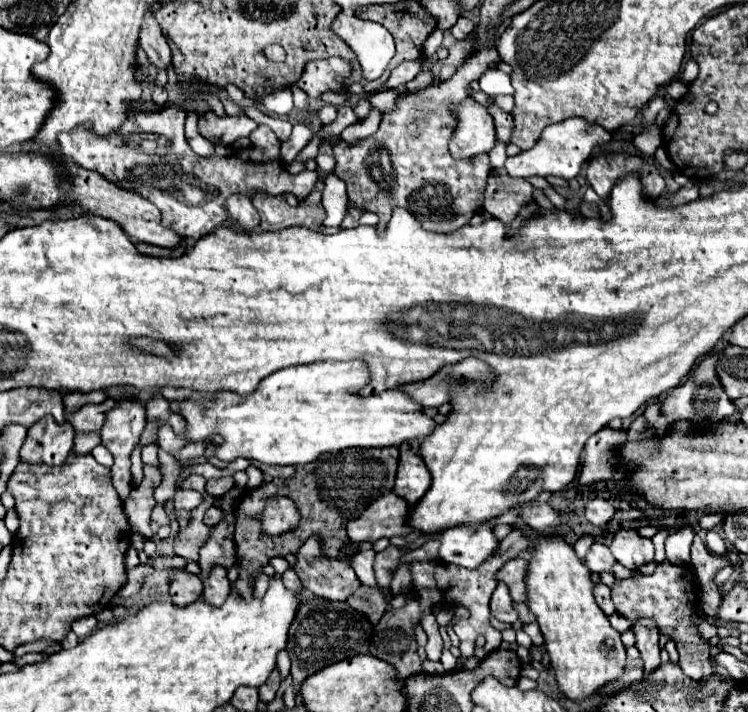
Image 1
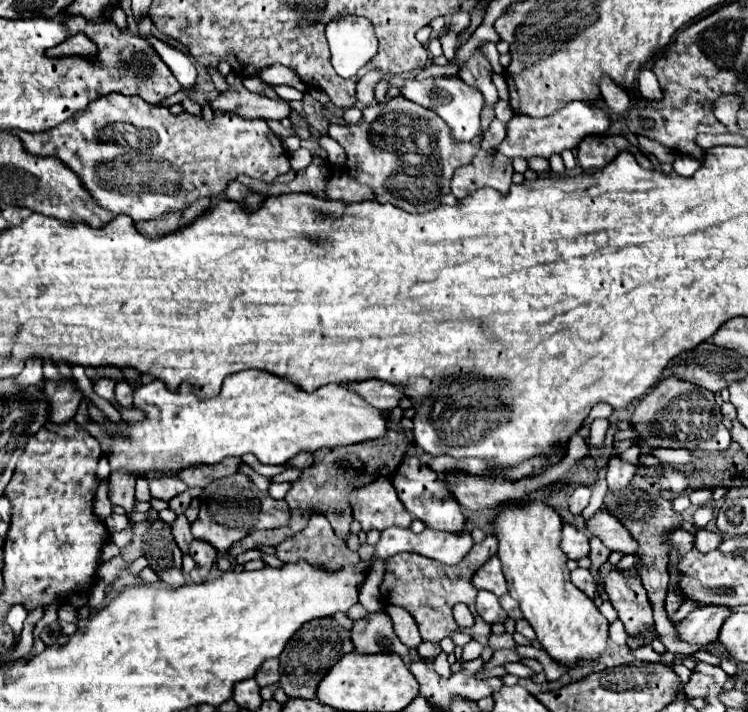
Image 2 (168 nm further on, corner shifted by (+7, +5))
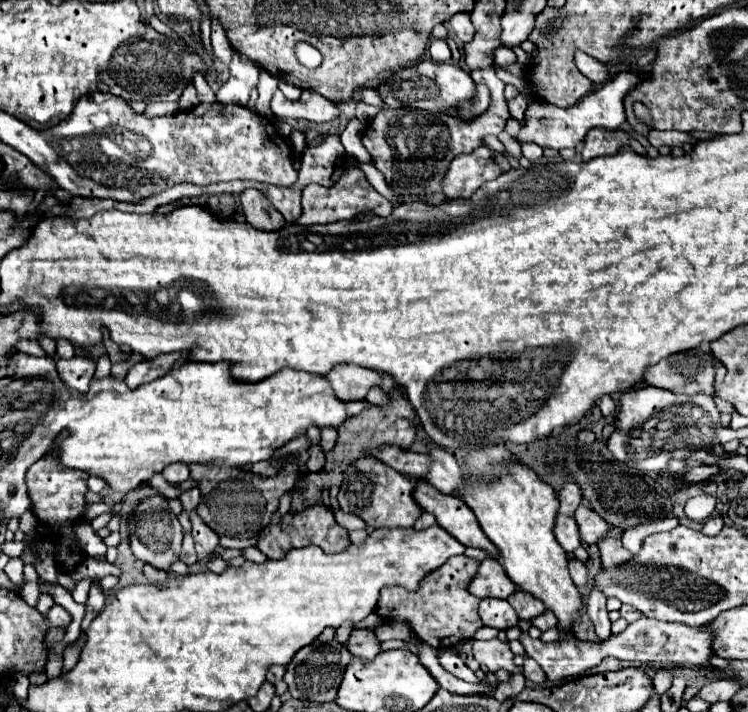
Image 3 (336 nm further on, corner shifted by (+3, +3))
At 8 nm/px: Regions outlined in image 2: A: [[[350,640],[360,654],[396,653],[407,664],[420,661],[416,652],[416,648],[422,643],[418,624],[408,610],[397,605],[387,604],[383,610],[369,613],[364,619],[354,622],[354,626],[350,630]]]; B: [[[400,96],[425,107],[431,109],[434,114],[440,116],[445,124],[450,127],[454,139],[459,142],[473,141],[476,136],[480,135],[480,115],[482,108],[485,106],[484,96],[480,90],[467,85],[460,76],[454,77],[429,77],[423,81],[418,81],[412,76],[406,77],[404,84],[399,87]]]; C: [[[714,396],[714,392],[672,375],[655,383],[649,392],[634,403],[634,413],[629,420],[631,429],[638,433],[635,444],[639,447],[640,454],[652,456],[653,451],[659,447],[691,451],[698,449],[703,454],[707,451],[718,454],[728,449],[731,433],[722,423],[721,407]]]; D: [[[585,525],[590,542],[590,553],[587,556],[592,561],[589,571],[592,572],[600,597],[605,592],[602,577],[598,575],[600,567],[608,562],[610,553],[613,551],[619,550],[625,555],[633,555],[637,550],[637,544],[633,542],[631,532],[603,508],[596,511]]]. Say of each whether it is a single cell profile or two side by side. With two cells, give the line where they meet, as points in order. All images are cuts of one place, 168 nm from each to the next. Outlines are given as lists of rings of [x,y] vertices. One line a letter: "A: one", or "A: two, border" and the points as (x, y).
A: two, border (384, 609), (391, 621), (392, 632), (404, 644), (415, 650)
B: one
C: one
D: two, border (589, 536), (594, 534), (612, 551)

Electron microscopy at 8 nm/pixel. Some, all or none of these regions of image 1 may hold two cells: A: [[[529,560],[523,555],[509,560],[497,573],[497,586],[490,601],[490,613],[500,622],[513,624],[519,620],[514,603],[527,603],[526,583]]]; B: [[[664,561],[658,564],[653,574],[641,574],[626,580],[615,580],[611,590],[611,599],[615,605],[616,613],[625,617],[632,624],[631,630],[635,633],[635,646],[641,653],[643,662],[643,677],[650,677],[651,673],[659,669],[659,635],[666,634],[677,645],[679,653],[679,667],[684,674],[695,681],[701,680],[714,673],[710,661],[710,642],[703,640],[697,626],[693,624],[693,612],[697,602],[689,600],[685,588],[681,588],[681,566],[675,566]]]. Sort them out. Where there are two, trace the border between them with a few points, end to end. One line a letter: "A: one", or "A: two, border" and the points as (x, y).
A: two, border (498, 581), (502, 581), (508, 587), (513, 603)
B: two, border (632, 625), (642, 619), (652, 620), (659, 634)

